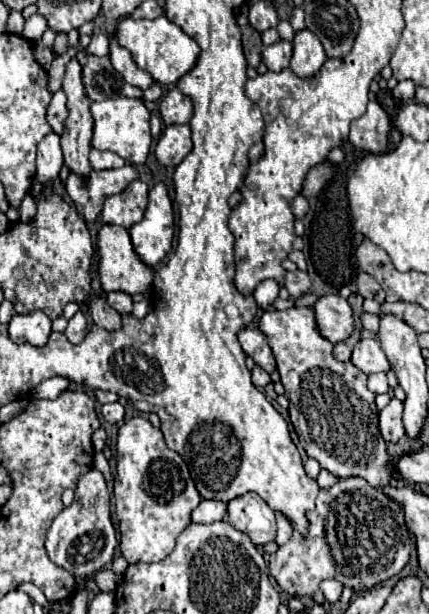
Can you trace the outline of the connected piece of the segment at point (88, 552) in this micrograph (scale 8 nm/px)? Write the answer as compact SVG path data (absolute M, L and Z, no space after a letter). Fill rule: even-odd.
M91 469L79 477L73 503L53 519L51 533L47 533L45 549L49 553L49 559L57 567L73 573L77 581L77 591L83 591L85 579L101 571L113 559L117 537L111 520L110 502L111 494L105 485L103 473Z

